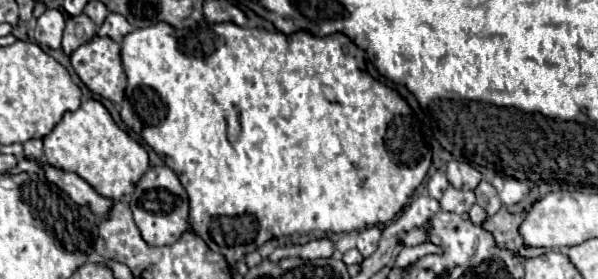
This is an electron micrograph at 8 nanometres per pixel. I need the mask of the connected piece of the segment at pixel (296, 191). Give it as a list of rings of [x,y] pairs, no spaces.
[[[158,22],[148,28],[138,28],[122,40],[122,64],[124,72],[128,76],[128,86],[122,102],[120,116],[132,116],[136,114],[142,122],[142,140],[164,160],[168,168],[172,168],[190,202],[190,214],[188,224],[190,228],[214,250],[224,256],[226,248],[226,260],[236,262],[242,256],[256,250],[256,246],[262,246],[264,242],[280,236],[292,236],[292,234],[310,234],[314,230],[322,232],[352,232],[360,230],[364,226],[376,226],[390,222],[410,200],[412,192],[422,184],[428,168],[430,168],[430,146],[420,136],[420,128],[412,108],[406,104],[404,98],[398,96],[392,88],[380,84],[376,78],[372,78],[366,72],[362,50],[344,34],[330,34],[330,36],[314,36],[310,32],[296,32],[296,34],[282,34],[279,31],[267,31],[260,28],[242,28],[232,22],[218,24],[216,32],[216,50],[206,34],[208,24],[200,24],[194,30],[176,30],[170,28],[166,22]]]

